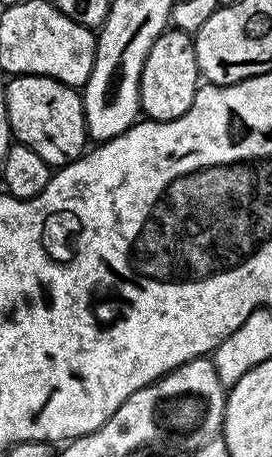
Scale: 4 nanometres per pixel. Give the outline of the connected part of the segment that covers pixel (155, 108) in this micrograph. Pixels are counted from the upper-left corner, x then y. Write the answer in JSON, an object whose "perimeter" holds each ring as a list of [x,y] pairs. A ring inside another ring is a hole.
{"perimeter":[[[168,27],[153,43],[145,59],[139,84],[140,110],[152,121],[176,121],[193,103],[195,93],[201,84],[201,74],[197,67],[195,38],[190,33]]]}

